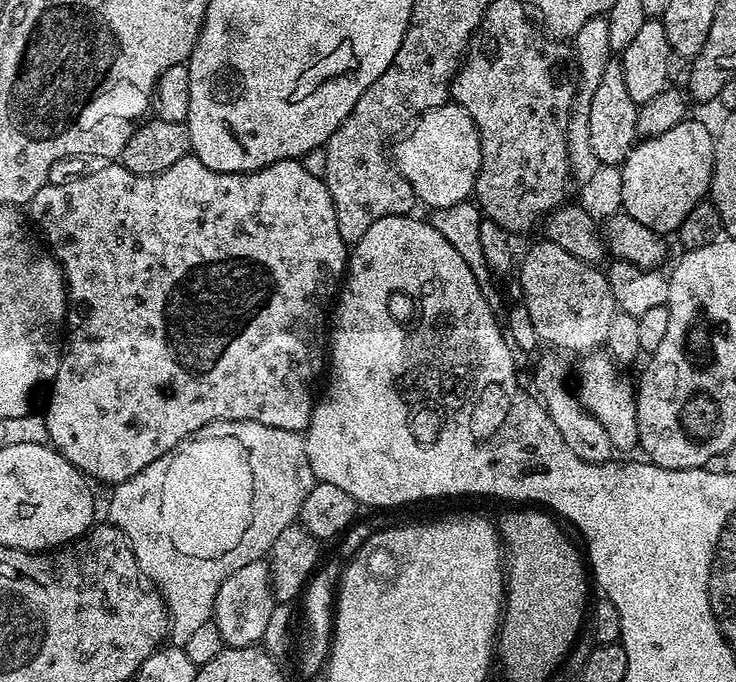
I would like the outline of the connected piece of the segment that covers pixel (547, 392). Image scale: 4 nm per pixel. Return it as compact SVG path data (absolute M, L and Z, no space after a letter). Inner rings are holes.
M556 350L546 351L548 352L539 353L540 361L536 364L536 370L534 369L534 392L554 426L558 426L558 434L562 434L566 446L570 446L570 450L574 450L574 454L578 454L580 460L601 464L604 460L613 459L614 449L610 442L610 434L606 434L606 428L602 426L602 422L598 422L598 418L594 418L584 409L579 396L570 387L568 364L563 360L565 357Z

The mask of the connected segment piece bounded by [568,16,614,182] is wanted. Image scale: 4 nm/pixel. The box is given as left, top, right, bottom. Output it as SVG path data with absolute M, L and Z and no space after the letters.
M595 16L578 30L574 38L574 68L578 73L578 87L576 100L572 103L572 115L568 117L568 166L573 177L577 181L588 180L597 168L594 158L594 149L590 147L590 130L588 119L590 118L590 98L594 98L594 90L598 90L598 81L602 79L602 70L614 53L610 50L610 42L606 31L606 19L604 16Z

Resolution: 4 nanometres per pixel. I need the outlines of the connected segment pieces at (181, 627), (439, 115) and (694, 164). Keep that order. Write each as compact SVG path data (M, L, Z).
M219 420L206 425L189 439L174 446L174 450L162 454L162 458L150 462L150 466L146 466L146 470L134 474L134 478L115 485L116 497L108 504L107 523L114 525L128 539L128 545L132 547L134 558L140 564L141 573L147 577L151 587L160 593L160 597L167 604L170 617L170 640L173 645L183 646L197 630L210 623L214 616L218 590L222 586L222 582L226 582L226 578L230 574L234 574L234 570L242 570L242 566L246 566L246 562L264 560L272 551L274 538L278 538L278 534L282 534L282 530L286 530L286 526L297 523L300 507L302 502L306 502L306 494L310 494L313 483L314 477L310 470L310 462L306 458L306 446L301 433L262 426L262 422Z
M449 102L437 108L431 108L428 112L421 112L415 123L391 145L390 159L402 174L402 178L410 182L417 201L421 205L425 204L425 209L454 206L473 195L480 169L480 135L470 114L466 114L462 106Z
M683 122L657 139L641 139L621 167L621 176L623 211L630 218L637 219L643 226L652 228L656 233L675 233L682 226L682 218L686 218L686 214L690 214L693 204L709 195L710 136L700 132L698 125Z

